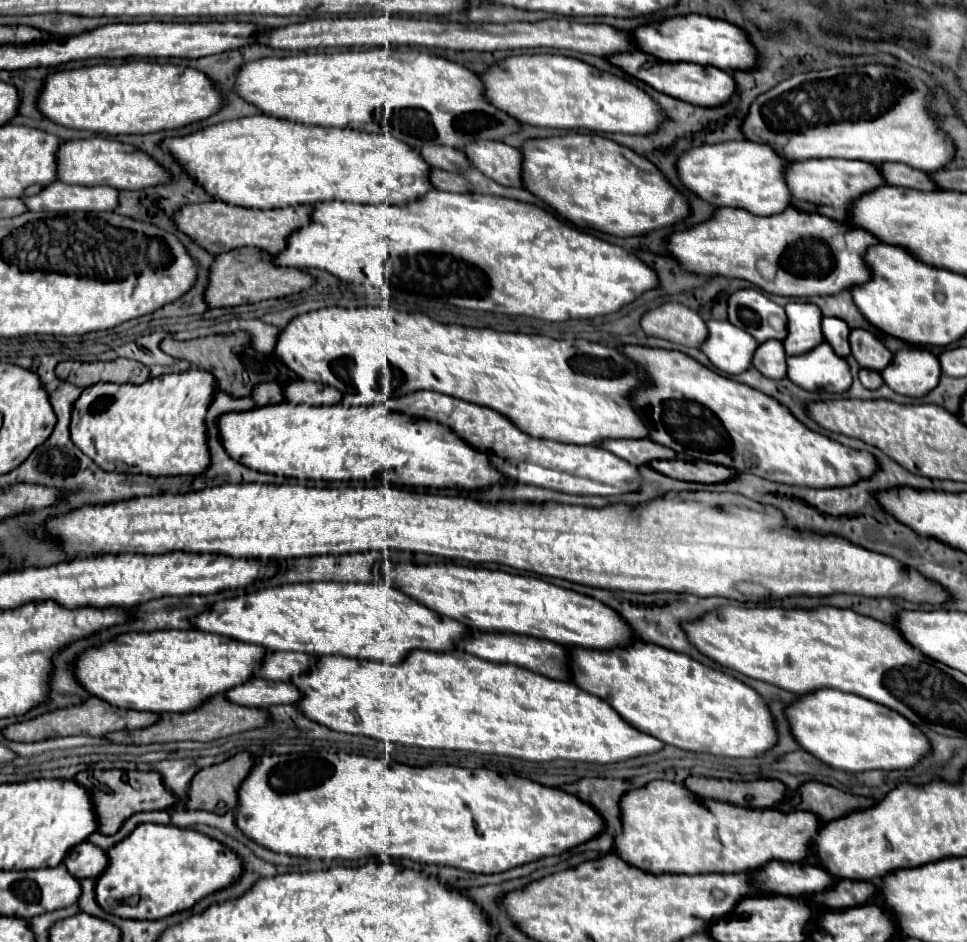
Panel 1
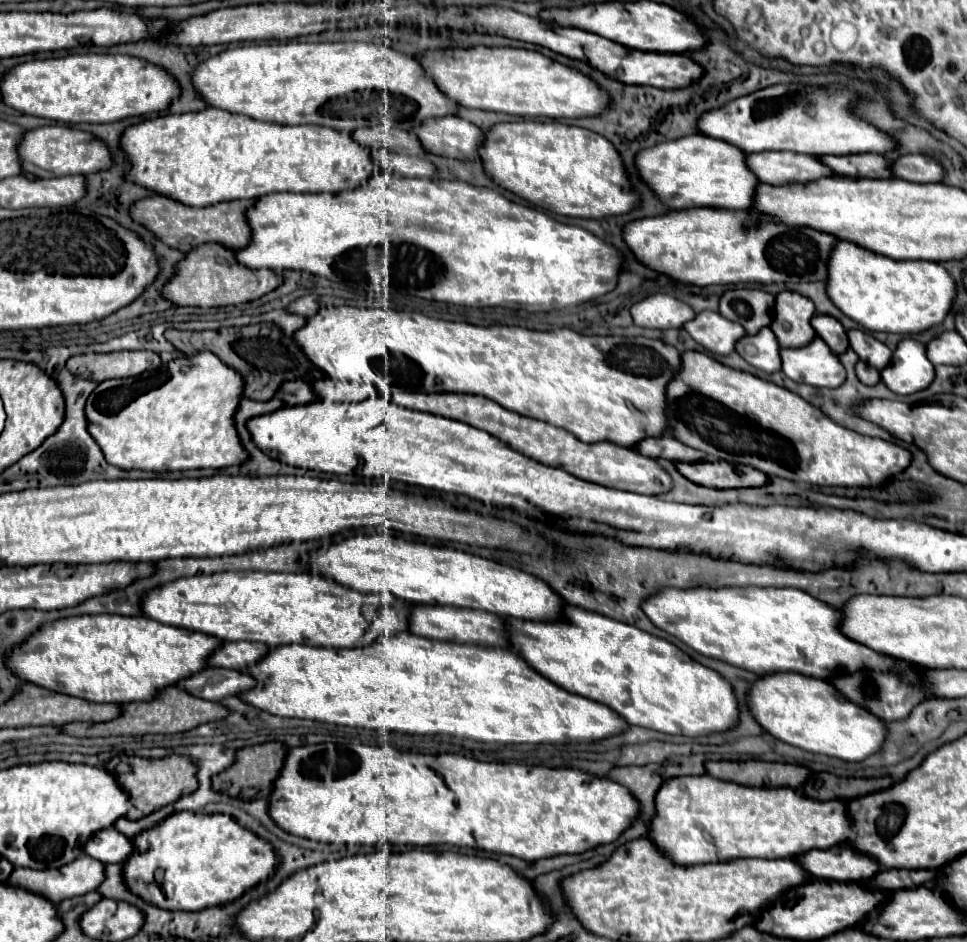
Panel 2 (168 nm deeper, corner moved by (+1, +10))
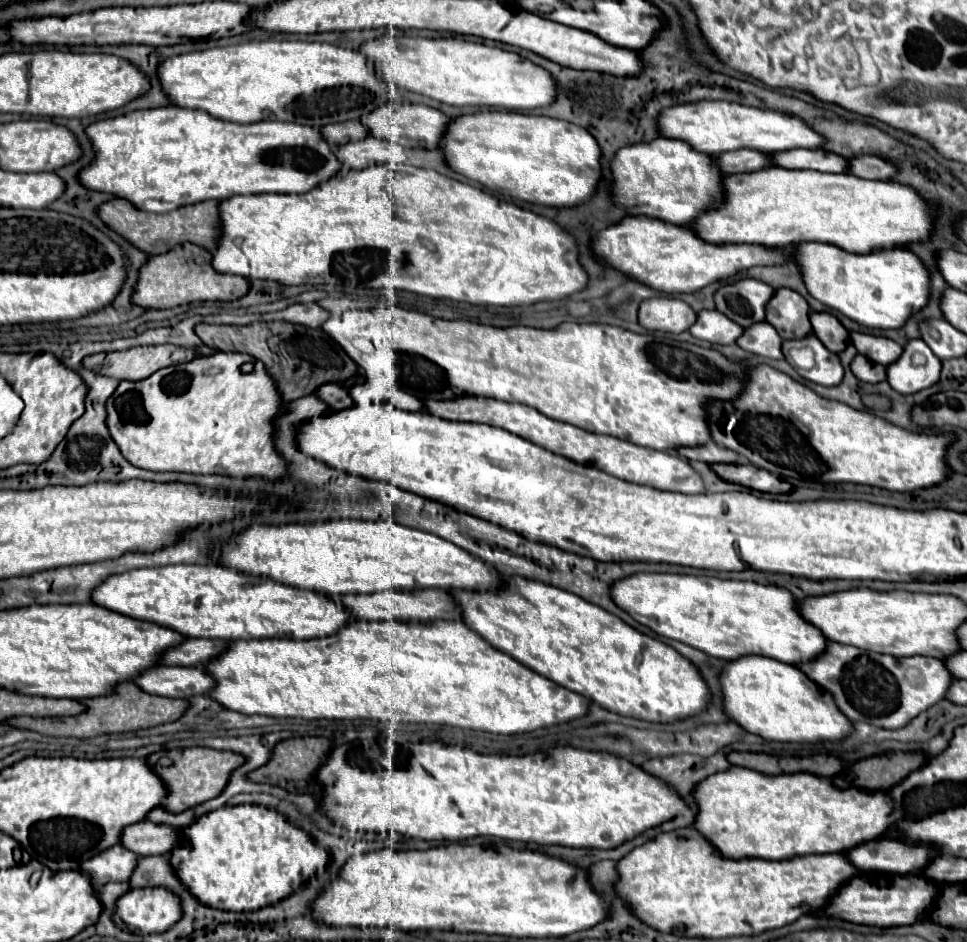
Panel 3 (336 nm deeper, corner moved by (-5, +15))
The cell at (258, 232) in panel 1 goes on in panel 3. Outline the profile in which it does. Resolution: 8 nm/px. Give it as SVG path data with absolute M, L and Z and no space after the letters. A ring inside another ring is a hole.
M112 198L112 200L102 202L96 208L96 214L110 230L120 234L126 242L130 242L132 246L136 246L138 250L142 250L148 256L158 254L158 252L168 252L172 246L182 244L182 242L192 242L196 246L206 248L208 252L214 252L216 238L220 234L220 230L218 230L218 202L216 200L182 206L172 212L166 212L166 214L152 214L152 212L136 210L126 200Z

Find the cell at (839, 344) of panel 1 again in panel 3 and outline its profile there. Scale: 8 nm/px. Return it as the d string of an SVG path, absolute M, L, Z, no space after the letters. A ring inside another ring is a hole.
M812 312L810 314L812 332L816 338L830 350L830 352L842 352L848 344L848 330L838 322L836 316L828 312Z

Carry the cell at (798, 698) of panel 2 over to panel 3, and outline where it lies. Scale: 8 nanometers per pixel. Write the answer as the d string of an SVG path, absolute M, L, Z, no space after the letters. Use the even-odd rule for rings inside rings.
M742 656L738 660L726 662L720 672L720 690L724 714L746 732L762 736L764 740L782 738L774 742L824 742L840 740L852 730L850 720L846 720L842 712L838 712L838 706L834 704L834 698L830 694L822 692L818 684L804 676L796 666L778 664L778 660L766 660L766 656Z

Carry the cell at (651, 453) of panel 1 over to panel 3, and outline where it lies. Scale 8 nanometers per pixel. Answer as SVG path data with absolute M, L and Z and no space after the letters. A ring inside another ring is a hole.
M708 442L704 446L694 446L694 448L678 448L678 454L688 458L688 460L700 460L708 464L724 464L724 462L740 462L740 456L728 448L722 448L714 442Z

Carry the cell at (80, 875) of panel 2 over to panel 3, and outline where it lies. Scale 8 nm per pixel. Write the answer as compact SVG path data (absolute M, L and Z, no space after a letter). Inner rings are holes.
M116 844L114 848L108 848L106 852L94 856L94 860L88 860L80 870L92 876L94 886L104 886L108 882L130 880L132 872L136 870L136 864L138 856L122 844Z

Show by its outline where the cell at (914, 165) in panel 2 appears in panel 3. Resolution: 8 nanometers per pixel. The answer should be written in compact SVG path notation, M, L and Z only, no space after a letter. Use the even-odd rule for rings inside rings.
M854 156L848 160L846 174L860 176L866 180L888 180L896 168L878 156Z

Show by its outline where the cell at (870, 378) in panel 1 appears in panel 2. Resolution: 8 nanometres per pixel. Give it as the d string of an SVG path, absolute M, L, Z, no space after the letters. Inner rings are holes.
M864 361L856 363L856 375L858 375L858 379L864 385L876 385L880 381L880 371L874 369L874 367L870 367L870 365L866 365Z

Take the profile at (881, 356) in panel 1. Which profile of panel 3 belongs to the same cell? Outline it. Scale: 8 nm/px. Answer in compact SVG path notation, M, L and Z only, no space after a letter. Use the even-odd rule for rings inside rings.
M850 332L850 340L862 356L866 356L868 360L874 360L876 364L888 366L888 364L896 362L902 354L902 346L890 338L884 338L884 336Z

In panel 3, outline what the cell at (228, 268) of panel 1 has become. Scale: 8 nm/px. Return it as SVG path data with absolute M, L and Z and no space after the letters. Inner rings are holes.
M190 242L182 246L174 246L164 254L150 256L148 262L140 268L138 282L134 286L130 302L144 310L164 310L180 304L198 302L198 300L214 300L214 302L238 300L248 292L248 280L242 280L242 276L226 276L226 274L214 272L210 266L210 260L212 260L210 252Z

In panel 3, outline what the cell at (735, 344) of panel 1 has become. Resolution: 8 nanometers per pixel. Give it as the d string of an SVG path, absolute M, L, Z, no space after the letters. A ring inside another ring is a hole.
M702 310L698 312L696 324L688 332L694 338L712 344L734 344L744 330L738 324L734 324L728 316L722 316L722 312L718 310Z

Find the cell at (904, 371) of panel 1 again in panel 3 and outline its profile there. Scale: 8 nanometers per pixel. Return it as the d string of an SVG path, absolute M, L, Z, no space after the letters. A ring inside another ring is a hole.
M910 340L902 356L888 366L888 384L900 394L916 394L940 378L940 360L924 340Z

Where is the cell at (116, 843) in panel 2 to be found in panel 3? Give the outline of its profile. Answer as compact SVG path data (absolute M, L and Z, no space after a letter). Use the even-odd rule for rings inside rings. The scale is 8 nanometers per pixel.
M150 820L138 822L122 834L122 846L132 848L138 856L168 854L180 842L180 830L168 824L154 824Z

